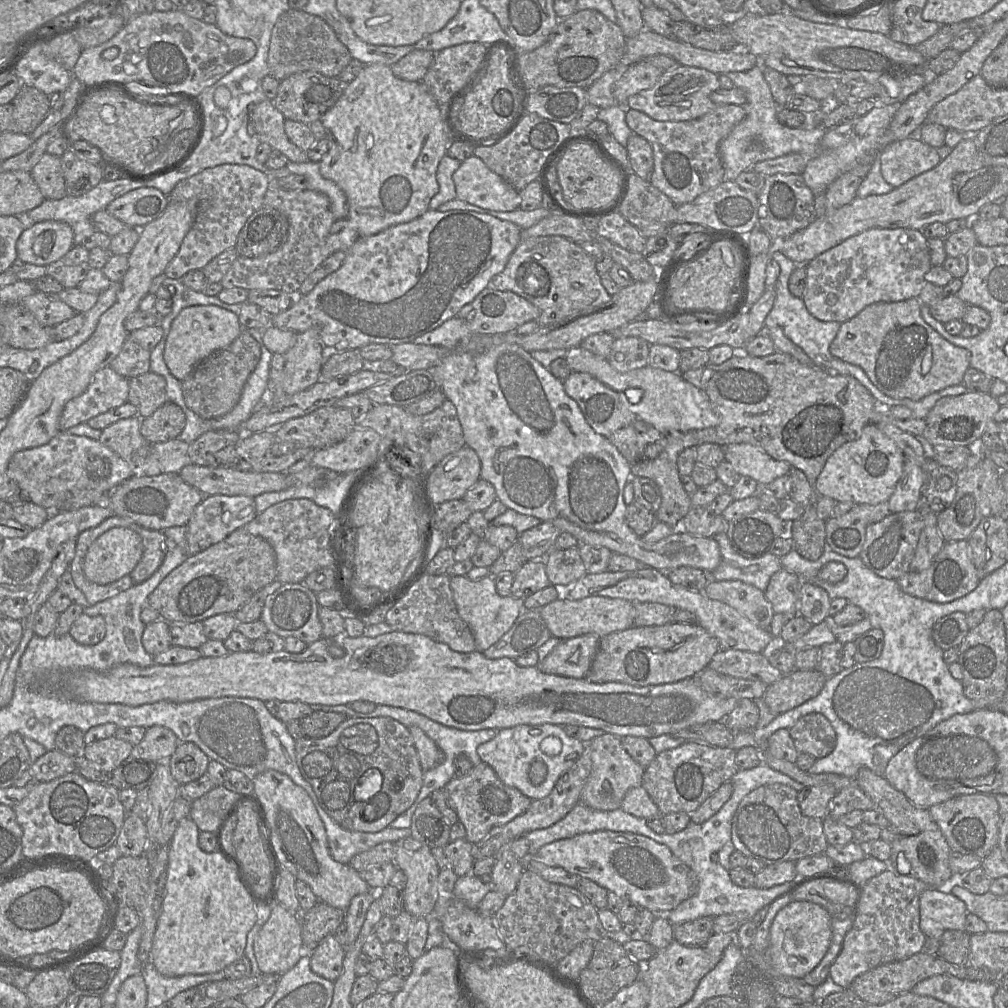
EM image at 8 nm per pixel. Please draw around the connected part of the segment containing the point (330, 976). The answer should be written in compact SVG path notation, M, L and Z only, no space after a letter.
M326 936L311 952L310 967L318 976L335 982L343 970L345 948L332 936Z

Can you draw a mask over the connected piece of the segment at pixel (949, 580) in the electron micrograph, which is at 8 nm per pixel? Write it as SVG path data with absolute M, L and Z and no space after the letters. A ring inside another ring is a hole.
M967 540L945 542L930 566L919 572L906 572L897 583L900 589L911 596L937 603L948 603L972 592L979 584L979 574L970 560Z

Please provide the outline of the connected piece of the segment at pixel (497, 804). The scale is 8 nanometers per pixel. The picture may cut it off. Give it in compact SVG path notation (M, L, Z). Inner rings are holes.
M481 762L464 777L454 777L446 786L448 801L466 828L466 840L479 843L497 826L505 825L523 814L532 800L516 788L504 784L494 769Z

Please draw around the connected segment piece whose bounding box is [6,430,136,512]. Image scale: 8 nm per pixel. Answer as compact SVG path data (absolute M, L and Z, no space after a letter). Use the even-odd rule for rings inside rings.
M63 430L45 445L16 452L6 470L6 476L26 494L28 501L51 512L69 511L74 491L112 492L135 475L135 470L125 460L98 440Z

